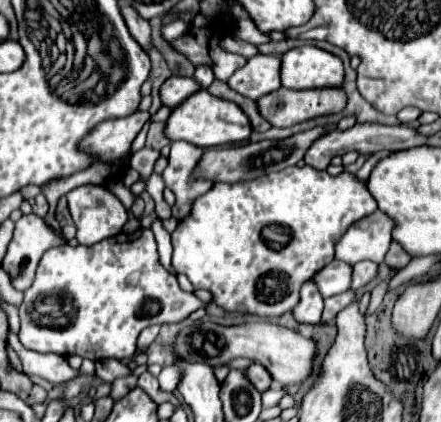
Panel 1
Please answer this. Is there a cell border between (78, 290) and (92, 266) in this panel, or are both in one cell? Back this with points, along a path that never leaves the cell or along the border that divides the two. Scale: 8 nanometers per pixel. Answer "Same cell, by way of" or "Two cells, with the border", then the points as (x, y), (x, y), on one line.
Same cell, by way of (78, 278)

